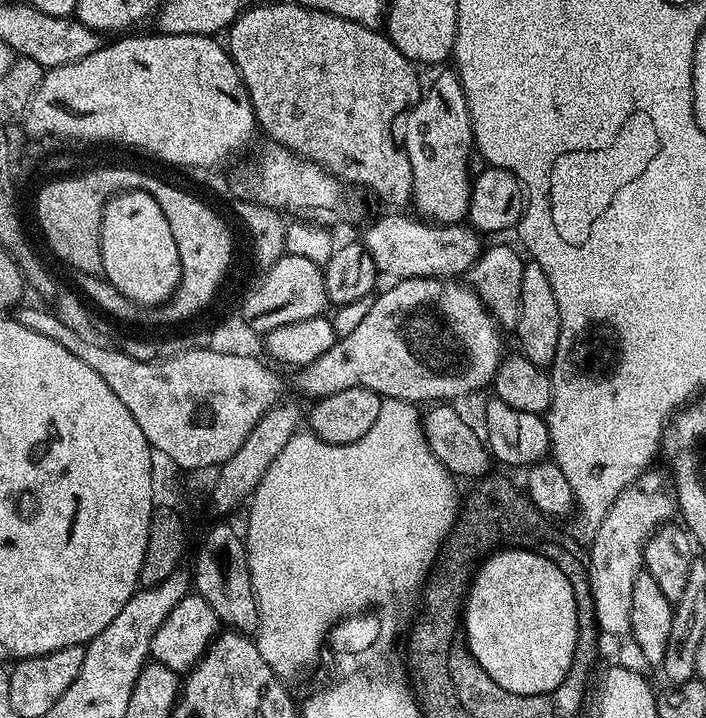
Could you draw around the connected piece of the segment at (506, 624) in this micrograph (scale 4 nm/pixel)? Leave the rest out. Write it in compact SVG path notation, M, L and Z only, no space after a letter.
M504 546L485 556L480 560L478 567L472 575L471 584L468 587L466 599L463 601L462 607L462 626L464 630L465 628L468 630L468 648L472 651L473 658L476 659L475 667L486 670L486 674L490 674L494 680L501 680L507 688L512 688L513 690L543 690L544 688L552 688L553 682L559 679L559 676L562 674L565 654L569 652L570 645L578 638L580 617L576 611L576 595L566 578L566 574L562 574L562 570L558 570L558 566L554 566L554 562L548 560L539 550L527 552L524 548L512 547L516 546Z

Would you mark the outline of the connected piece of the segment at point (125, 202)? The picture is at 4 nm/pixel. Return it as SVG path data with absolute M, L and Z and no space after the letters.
M120 192L108 199L100 227L103 277L137 306L163 304L176 293L180 259L164 208L148 192Z

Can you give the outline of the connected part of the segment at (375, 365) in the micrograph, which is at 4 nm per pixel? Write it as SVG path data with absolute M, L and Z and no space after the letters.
M415 276L409 280L398 280L391 285L384 293L381 291L379 295L372 300L370 310L366 314L366 319L359 324L352 333L337 338L334 346L330 346L330 350L326 350L326 354L322 354L322 358L314 358L314 362L310 362L305 368L299 369L295 373L296 384L311 398L319 398L329 396L330 394L338 394L342 390L350 390L351 388L365 388L371 392L378 393L381 398L389 400L411 400L413 402L421 402L420 400L428 400L427 402L456 402L459 396L468 396L471 392L476 392L479 388L484 388L493 383L496 378L496 371L500 365L500 361L506 355L504 349L504 340L502 329L496 323L487 306L480 301L478 294L467 283L461 282L456 278L445 278L442 276Z

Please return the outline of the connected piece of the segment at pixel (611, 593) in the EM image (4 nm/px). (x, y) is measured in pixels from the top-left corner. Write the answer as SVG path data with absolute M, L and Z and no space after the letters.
M649 470L614 498L614 506L606 510L606 518L595 525L592 549L586 555L588 581L594 594L596 622L605 637L624 638L631 633L630 610L634 598L634 578L642 570L644 547L661 524L667 524L677 515L678 505L674 485L667 475Z

